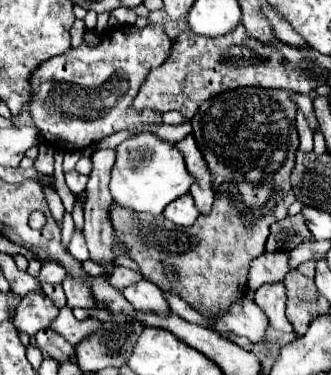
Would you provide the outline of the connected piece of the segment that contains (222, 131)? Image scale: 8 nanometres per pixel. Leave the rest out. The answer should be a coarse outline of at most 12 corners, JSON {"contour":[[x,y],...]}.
{"contour":[[287,90],[203,102],[215,202],[193,226],[111,208],[147,280],[205,312],[247,292],[287,216],[299,146]]}

